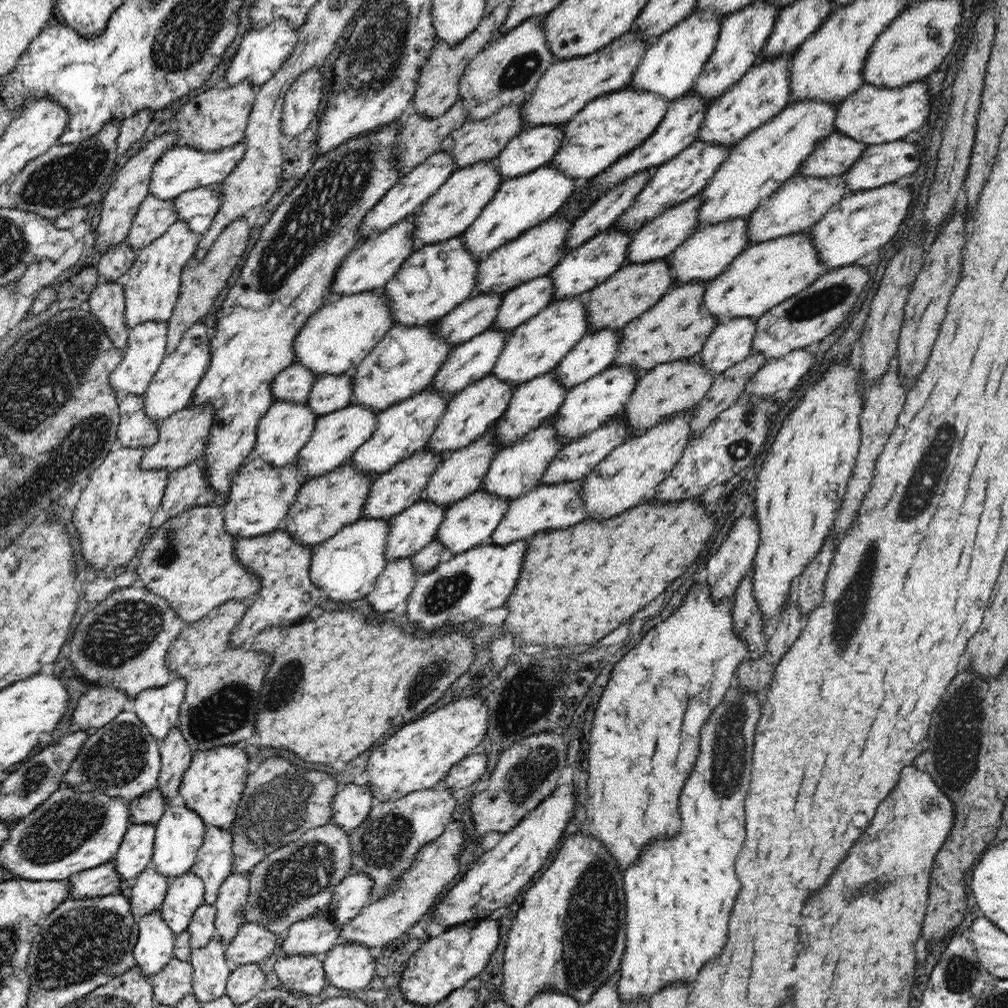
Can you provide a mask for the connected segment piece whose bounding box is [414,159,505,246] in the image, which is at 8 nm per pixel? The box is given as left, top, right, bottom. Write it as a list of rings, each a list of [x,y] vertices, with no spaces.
[[[486,159],[476,164],[459,168],[450,175],[446,184],[438,188],[434,196],[430,196],[416,213],[416,230],[414,237],[420,244],[444,242],[464,233],[466,228],[478,220],[488,202],[496,196],[504,183],[504,175],[497,168],[495,159]]]

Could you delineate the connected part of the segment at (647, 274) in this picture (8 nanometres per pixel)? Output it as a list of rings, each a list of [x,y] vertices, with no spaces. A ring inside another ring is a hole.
[[[668,258],[635,263],[626,262],[621,269],[609,276],[608,280],[595,286],[586,295],[589,330],[593,331],[600,327],[624,328],[631,320],[655,305],[672,286],[675,286],[674,275],[670,272]]]

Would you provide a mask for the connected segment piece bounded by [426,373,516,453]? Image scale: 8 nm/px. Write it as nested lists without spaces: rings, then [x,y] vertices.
[[[490,373],[470,386],[466,386],[464,390],[460,390],[450,399],[448,408],[446,408],[443,418],[439,420],[437,428],[432,434],[432,440],[426,448],[440,453],[455,451],[470,444],[500,420],[514,396],[515,388],[511,382]]]

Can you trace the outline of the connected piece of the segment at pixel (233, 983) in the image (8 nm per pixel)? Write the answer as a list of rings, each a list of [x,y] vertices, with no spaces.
[[[251,962],[233,966],[233,972],[226,987],[226,995],[238,1006],[256,996],[264,988],[264,984],[266,984],[266,974],[260,967],[260,963]]]

